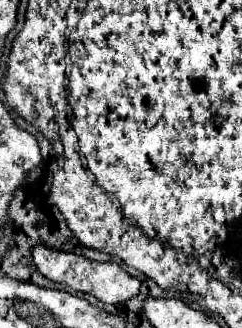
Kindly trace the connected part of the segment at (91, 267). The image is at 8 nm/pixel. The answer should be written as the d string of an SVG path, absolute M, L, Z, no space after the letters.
M34 246L32 250L32 258L34 264L38 266L38 270L42 272L42 276L46 276L48 280L56 282L56 284L64 284L76 292L86 292L92 294L94 298L106 302L106 304L122 304L130 298L134 298L140 292L140 280L126 274L118 264L110 264L110 262L94 262L88 260L84 256L72 254L72 252L62 252L62 250L52 250L48 246Z

